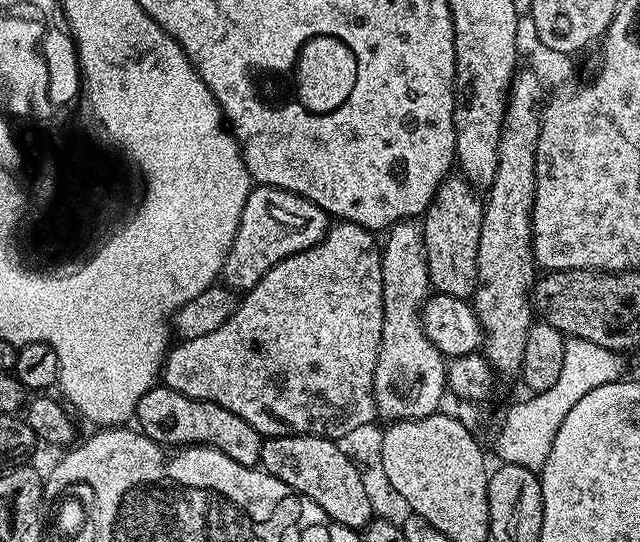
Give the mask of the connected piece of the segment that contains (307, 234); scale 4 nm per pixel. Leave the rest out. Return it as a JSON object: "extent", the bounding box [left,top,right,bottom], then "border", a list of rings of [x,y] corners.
{"extent":[223,187,329,290],"border":[[[253,187],[224,263],[223,283],[233,290],[253,288],[275,264],[318,243],[329,227],[328,213],[314,202],[281,188]]]}

